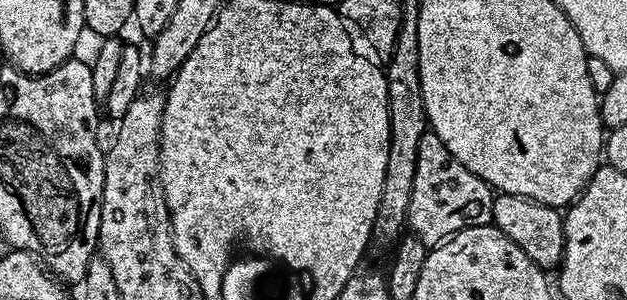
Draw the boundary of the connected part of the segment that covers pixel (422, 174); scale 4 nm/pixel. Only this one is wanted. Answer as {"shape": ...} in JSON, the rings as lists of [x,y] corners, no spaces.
{"shape":[[[432,131],[422,134],[422,142],[418,142],[418,166],[414,170],[414,190],[410,190],[410,210],[408,211],[407,227],[427,246],[443,244],[456,232],[466,230],[470,226],[486,226],[493,223],[492,206],[494,189],[478,174],[466,170],[462,162],[458,162],[442,146],[442,138]]]}

